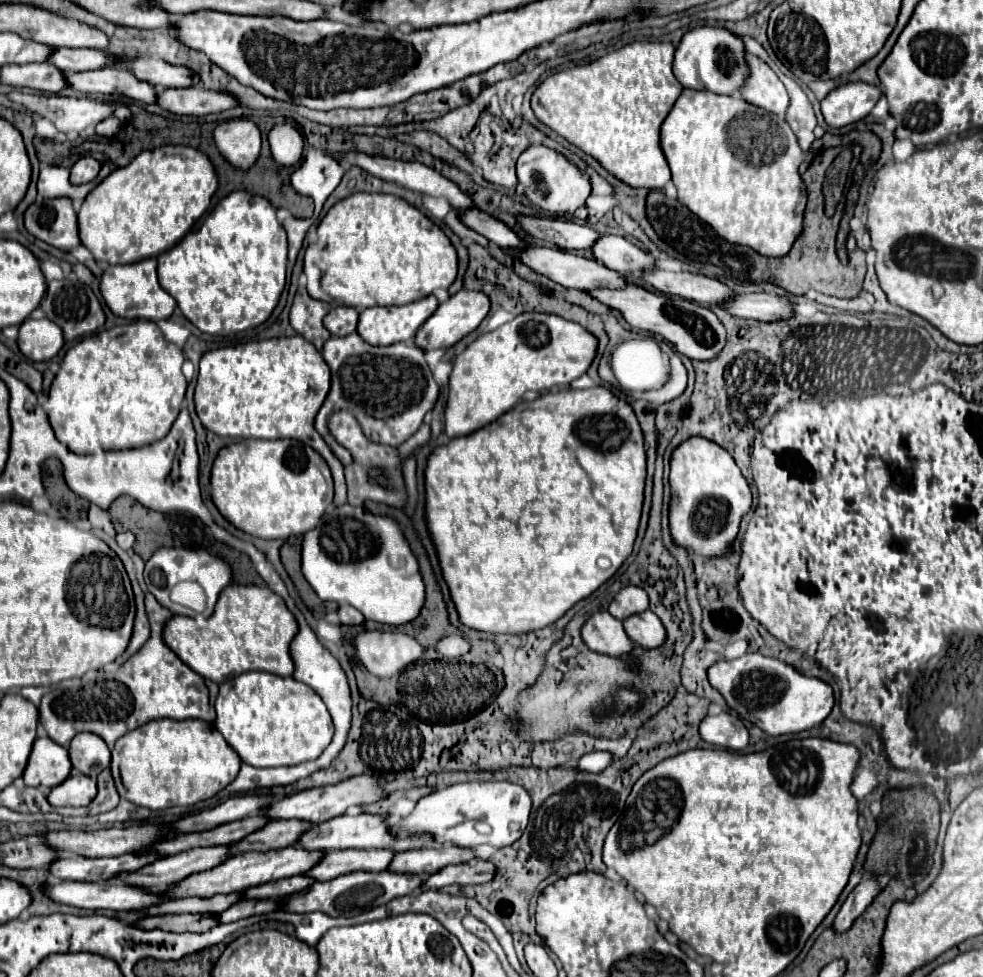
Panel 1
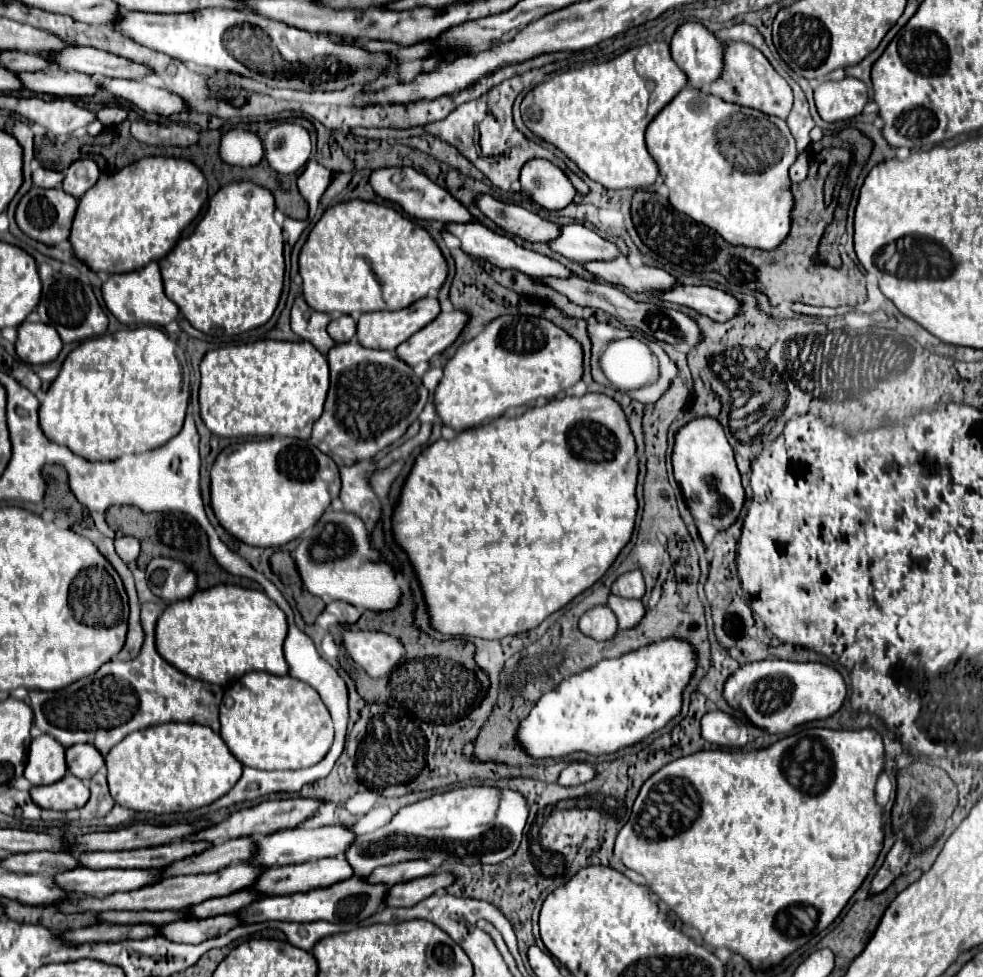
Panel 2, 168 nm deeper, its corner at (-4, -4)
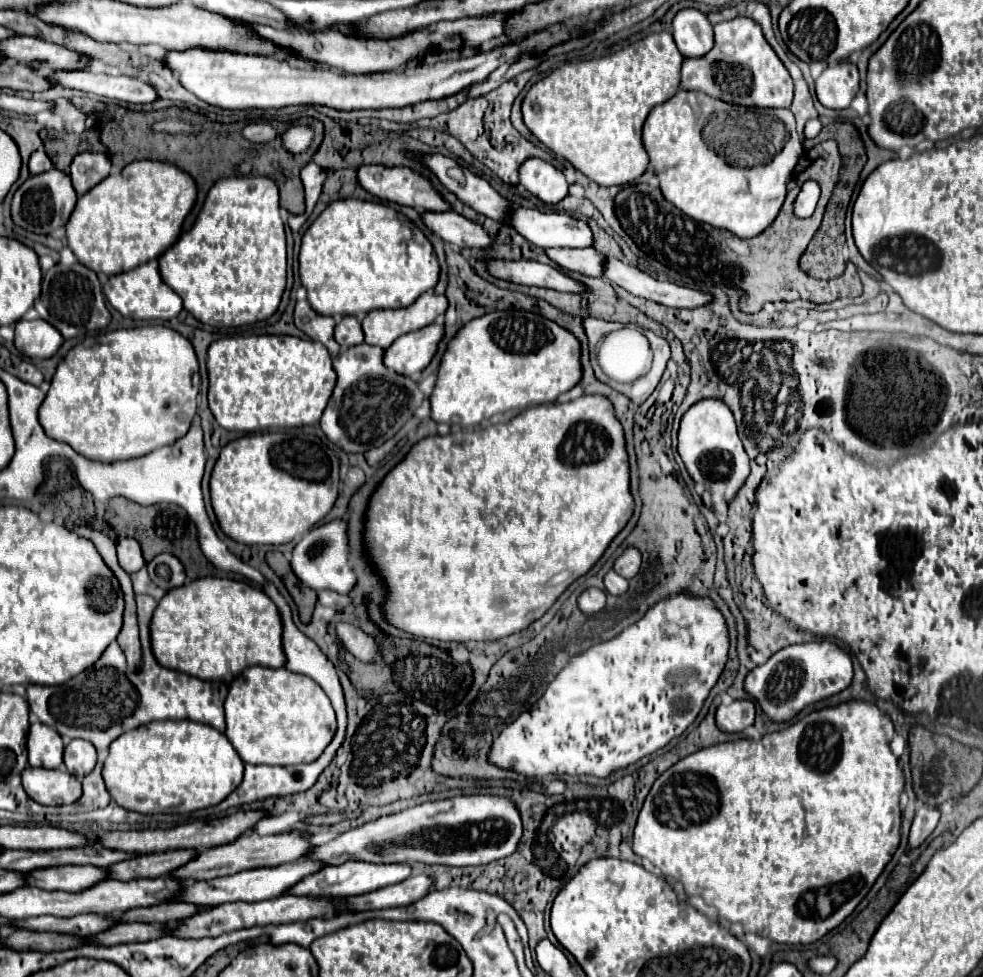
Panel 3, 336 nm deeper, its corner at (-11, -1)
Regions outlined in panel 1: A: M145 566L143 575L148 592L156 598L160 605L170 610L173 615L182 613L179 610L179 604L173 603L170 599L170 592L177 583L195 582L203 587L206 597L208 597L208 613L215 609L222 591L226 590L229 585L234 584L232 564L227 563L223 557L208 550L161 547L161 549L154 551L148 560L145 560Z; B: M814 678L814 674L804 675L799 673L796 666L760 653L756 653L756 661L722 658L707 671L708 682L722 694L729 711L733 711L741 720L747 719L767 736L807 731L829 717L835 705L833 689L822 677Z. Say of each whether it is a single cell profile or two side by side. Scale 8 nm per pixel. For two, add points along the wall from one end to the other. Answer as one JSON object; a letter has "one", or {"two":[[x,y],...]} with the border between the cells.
{"A":"one","B":"one"}

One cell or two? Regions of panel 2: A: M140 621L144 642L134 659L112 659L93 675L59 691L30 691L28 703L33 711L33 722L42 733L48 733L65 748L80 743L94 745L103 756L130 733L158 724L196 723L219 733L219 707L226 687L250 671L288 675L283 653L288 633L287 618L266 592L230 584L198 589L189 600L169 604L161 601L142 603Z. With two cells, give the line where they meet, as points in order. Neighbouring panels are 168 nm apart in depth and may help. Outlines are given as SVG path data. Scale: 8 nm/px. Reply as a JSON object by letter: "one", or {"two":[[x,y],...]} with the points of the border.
{"A":{"two":[[164,604],[154,629],[154,644],[157,652],[167,662],[189,676],[225,687]]}}

